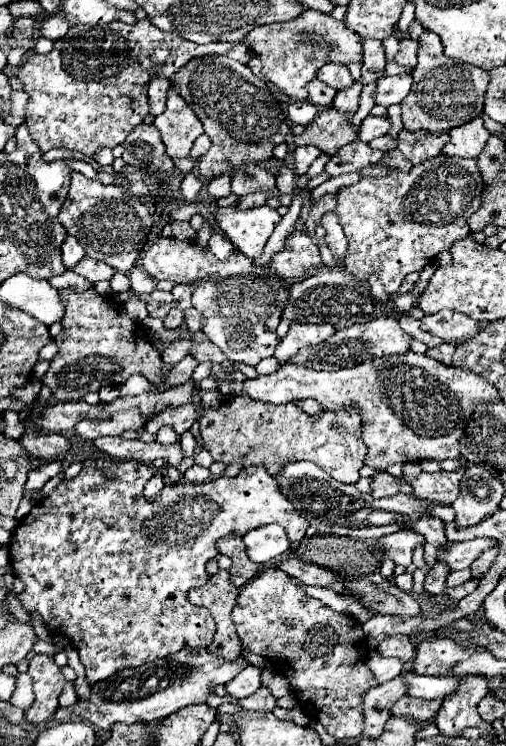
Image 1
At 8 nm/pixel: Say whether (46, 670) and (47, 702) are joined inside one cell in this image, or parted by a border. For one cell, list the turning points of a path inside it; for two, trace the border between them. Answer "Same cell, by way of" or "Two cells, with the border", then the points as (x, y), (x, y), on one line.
Same cell, by way of (42, 688)

